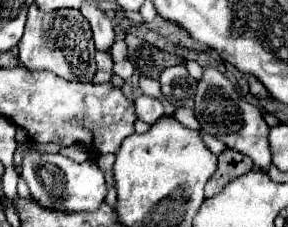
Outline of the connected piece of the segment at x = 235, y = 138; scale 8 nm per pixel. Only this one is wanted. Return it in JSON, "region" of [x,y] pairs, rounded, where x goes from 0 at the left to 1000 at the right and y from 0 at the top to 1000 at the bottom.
{"region":[[[743,295],[708,304],[708,330],[701,330],[701,357],[688,366],[688,401],[681,401],[674,445],[681,445],[674,498],[681,498],[681,524],[688,524],[701,577],[743,595],[785,648],[819,656],[819,665],[875,692],[889,736],[903,736],[910,753],[931,753],[931,736],[944,718],[944,683],[938,683],[938,648],[931,648],[938,559],[910,524],[903,480],[882,471],[875,454],[847,445],[826,419],[819,383],[757,304],[743,304]]]}

